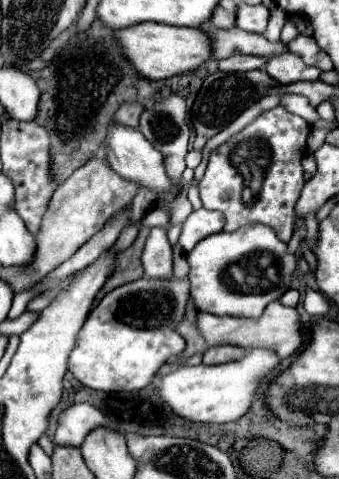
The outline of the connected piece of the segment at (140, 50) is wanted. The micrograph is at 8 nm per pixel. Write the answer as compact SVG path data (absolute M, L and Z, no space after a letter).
M144 23L134 25L134 29L120 29L116 31L116 37L120 41L120 47L124 49L124 55L128 57L128 61L132 61L134 69L142 77L152 81L192 71L212 57L212 41L204 29Z

